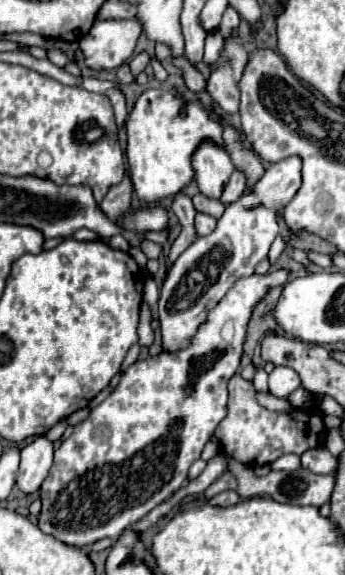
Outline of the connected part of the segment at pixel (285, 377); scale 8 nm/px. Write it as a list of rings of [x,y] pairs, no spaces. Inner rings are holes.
[[[274,367],[274,371],[270,373],[270,379],[268,379],[268,385],[270,385],[270,393],[274,397],[284,399],[300,387],[300,377],[290,367]]]

